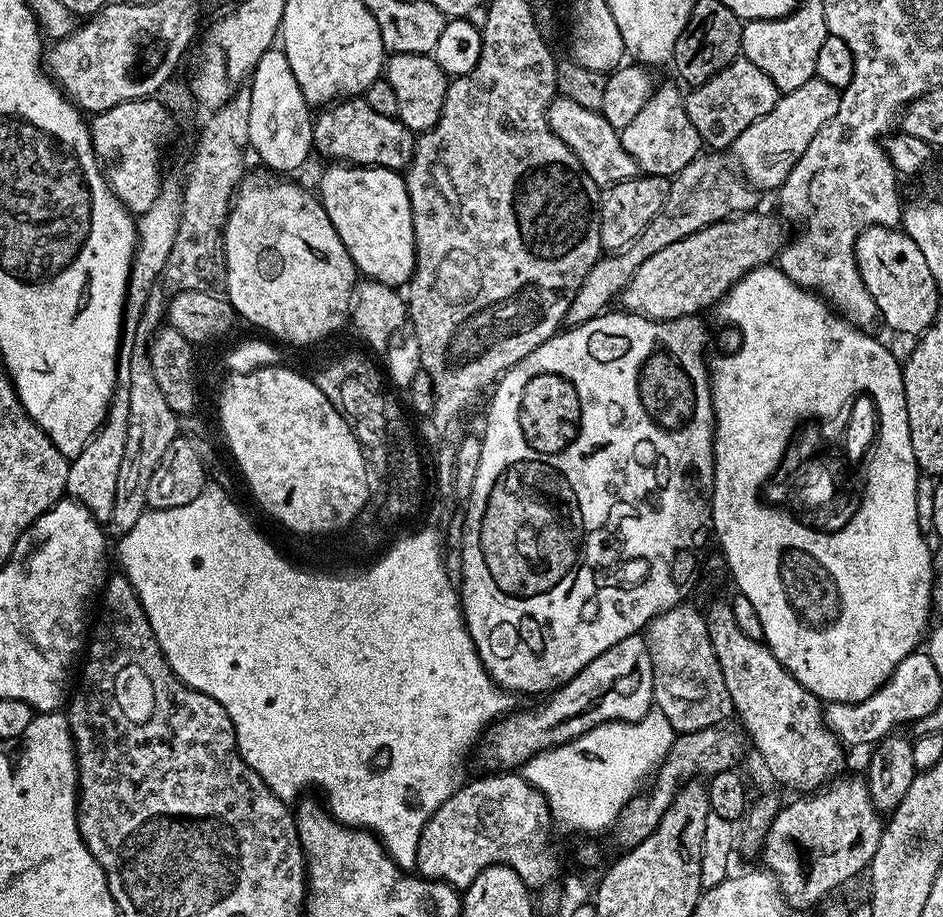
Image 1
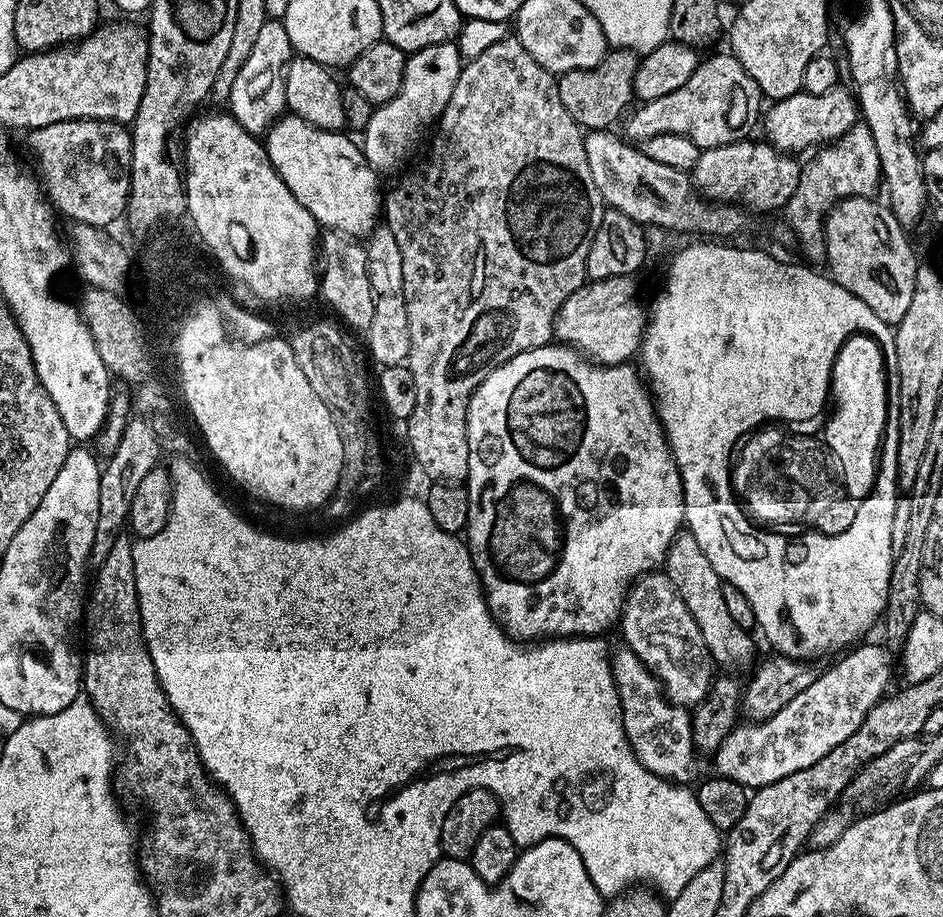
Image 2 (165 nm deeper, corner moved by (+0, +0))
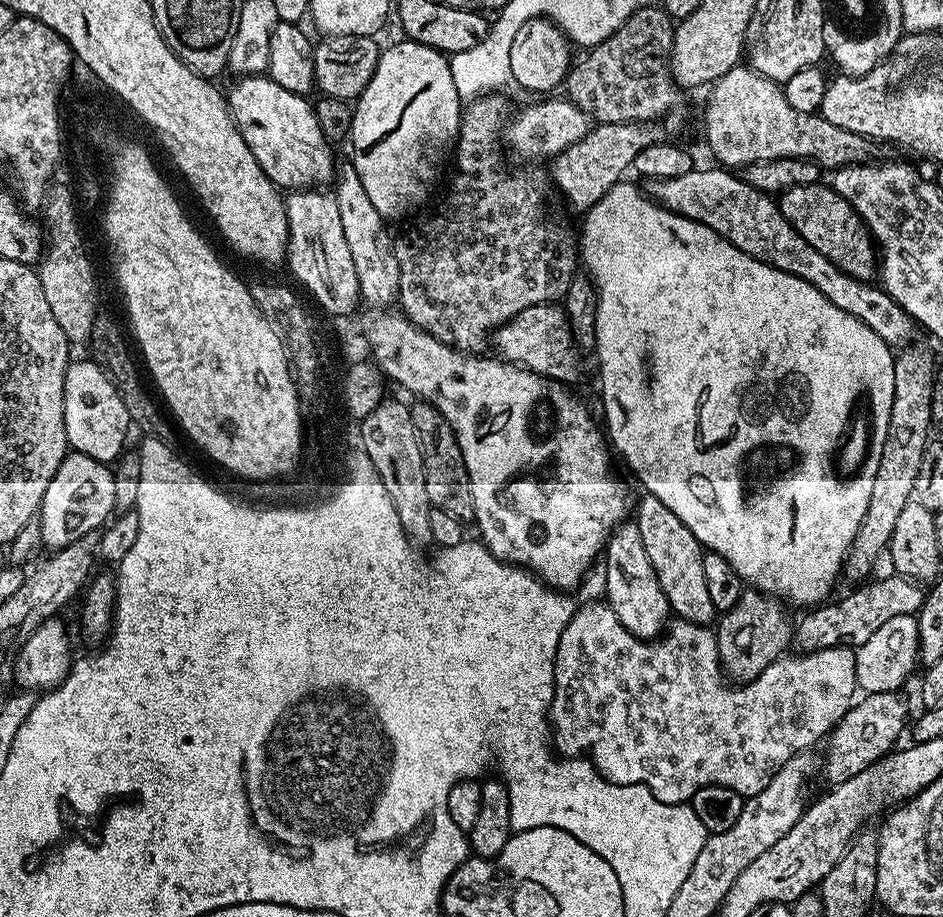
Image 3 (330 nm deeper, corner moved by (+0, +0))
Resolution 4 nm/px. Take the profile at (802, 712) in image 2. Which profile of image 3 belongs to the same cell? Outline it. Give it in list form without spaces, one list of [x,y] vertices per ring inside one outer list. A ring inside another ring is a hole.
[[[607,603],[592,604],[589,608],[577,607],[576,613],[570,618],[566,630],[562,630],[562,638],[556,647],[556,665],[554,666],[554,694],[552,706],[548,709],[550,721],[550,740],[555,751],[564,758],[580,758],[590,753],[590,759],[596,766],[596,771],[615,784],[645,784],[658,798],[667,804],[683,804],[691,801],[692,796],[702,786],[721,784],[730,790],[738,790],[745,798],[761,792],[774,778],[774,774],[790,758],[807,753],[811,744],[816,744],[840,723],[841,718],[848,712],[857,695],[856,686],[856,654],[853,649],[823,648],[817,652],[803,654],[785,654],[775,660],[758,678],[749,684],[733,686],[726,682],[726,677],[720,666],[718,646],[715,631],[709,625],[686,622],[679,618],[673,619],[667,625],[666,631],[655,640],[640,640],[614,614],[614,610]]]

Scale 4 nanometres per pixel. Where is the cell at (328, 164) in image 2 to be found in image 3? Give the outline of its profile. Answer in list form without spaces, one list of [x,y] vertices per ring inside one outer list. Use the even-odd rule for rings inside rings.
[[[267,74],[242,76],[235,82],[237,84],[226,92],[228,109],[232,111],[242,138],[246,138],[246,146],[250,146],[250,154],[258,158],[258,166],[262,166],[273,184],[281,190],[312,190],[317,185],[327,185],[324,183],[333,179],[338,160],[332,157],[333,145],[322,134],[322,126],[318,126],[315,107],[311,103],[307,104],[309,101],[305,97],[282,90],[282,86],[278,86],[278,82],[274,82]]]

